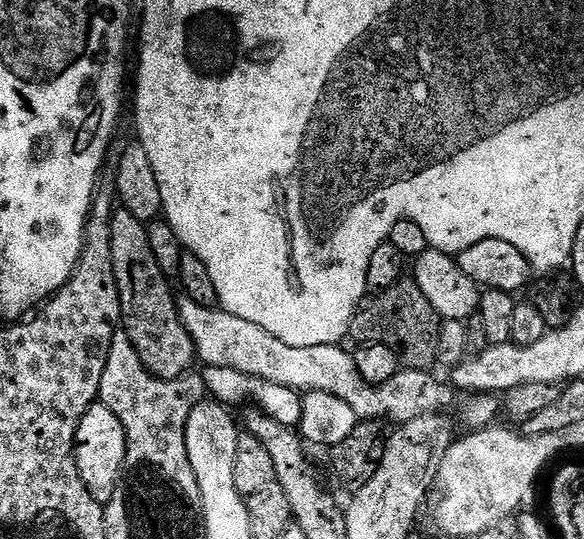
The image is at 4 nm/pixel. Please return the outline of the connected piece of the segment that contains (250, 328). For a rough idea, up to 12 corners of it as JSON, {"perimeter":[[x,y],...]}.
{"perimeter":[[181,298],[204,367],[330,393],[364,421],[404,411],[420,371],[369,385],[343,346],[295,347]]}

